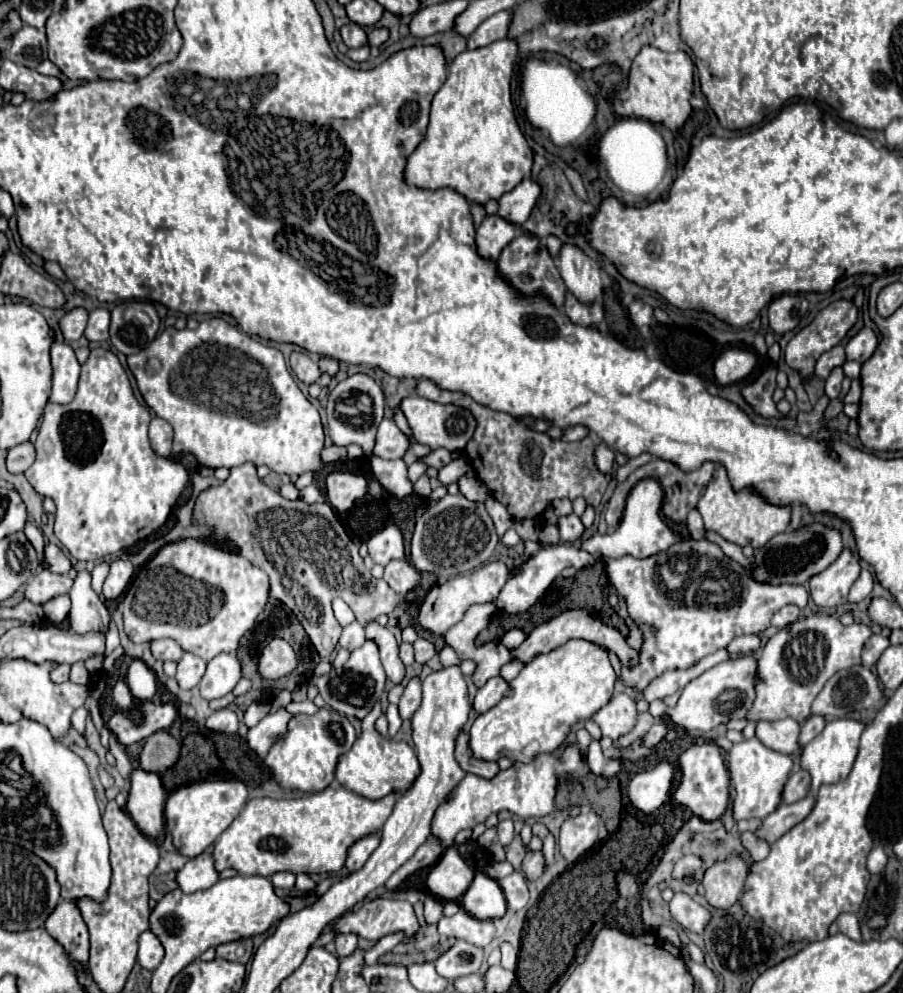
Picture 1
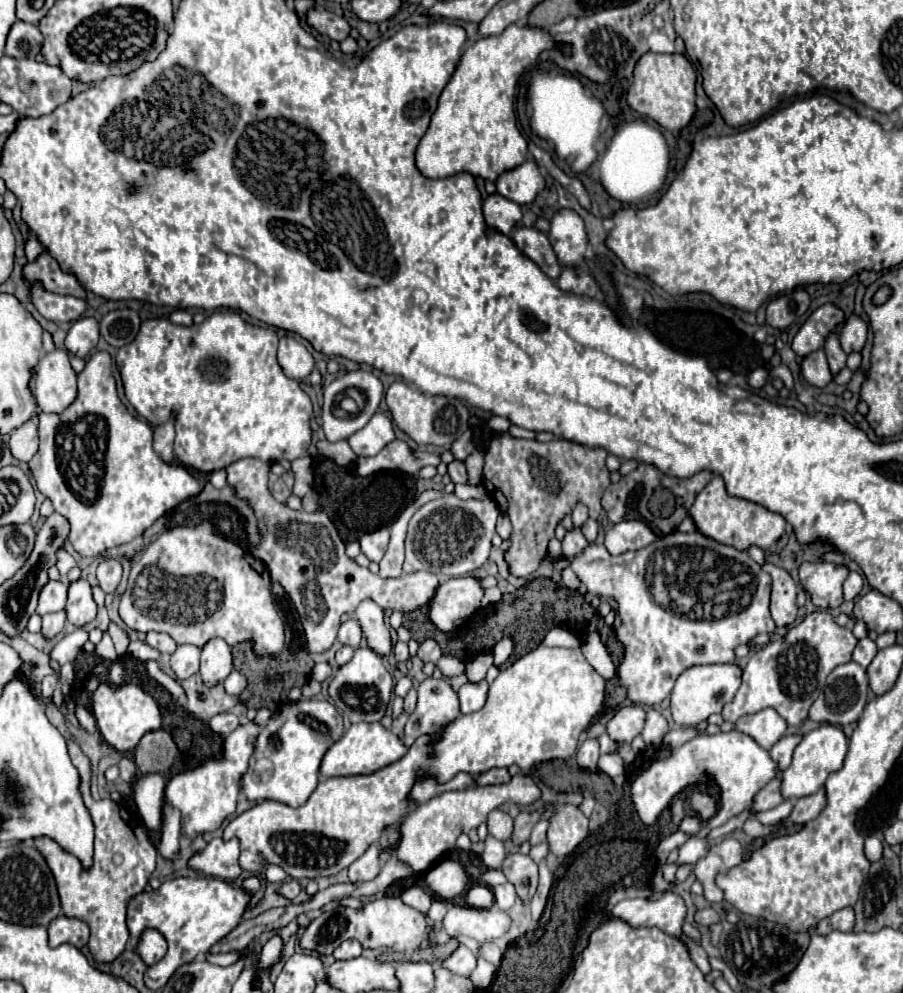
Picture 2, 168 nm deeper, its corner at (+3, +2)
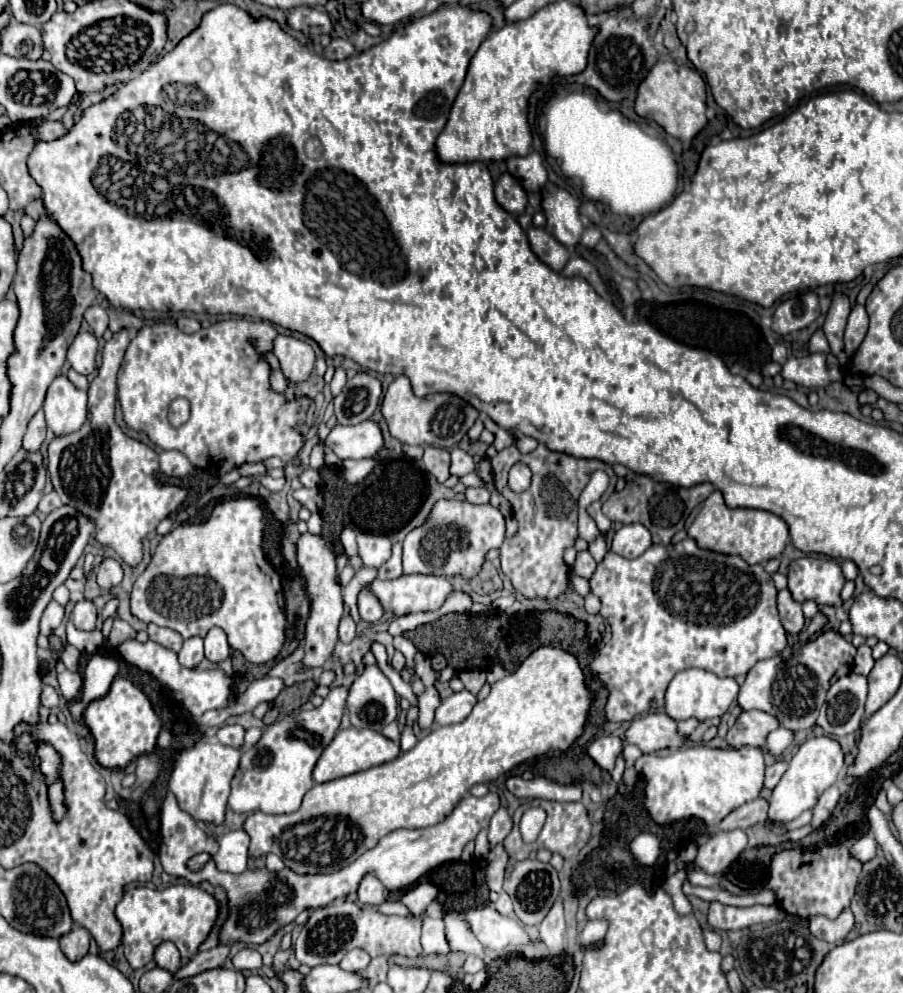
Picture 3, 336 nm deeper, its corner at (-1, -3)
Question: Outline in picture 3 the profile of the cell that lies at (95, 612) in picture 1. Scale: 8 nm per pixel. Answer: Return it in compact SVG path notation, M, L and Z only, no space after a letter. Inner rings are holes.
M80 600L74 604L70 620L78 630L94 630L96 628L96 606L92 600Z

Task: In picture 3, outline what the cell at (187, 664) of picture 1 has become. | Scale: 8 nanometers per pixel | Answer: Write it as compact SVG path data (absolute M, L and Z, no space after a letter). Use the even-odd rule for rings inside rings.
M188 638L188 640L184 640L184 646L178 652L180 664L184 664L186 668L196 668L202 662L202 658L204 658L202 638Z

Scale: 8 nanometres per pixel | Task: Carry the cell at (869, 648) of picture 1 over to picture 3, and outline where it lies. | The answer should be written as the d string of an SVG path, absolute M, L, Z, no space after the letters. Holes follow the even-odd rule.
M862 644L862 646L858 648L856 658L854 658L854 672L868 676L868 672L872 670L872 666L874 666L872 648L870 648L870 646L866 646L866 644Z

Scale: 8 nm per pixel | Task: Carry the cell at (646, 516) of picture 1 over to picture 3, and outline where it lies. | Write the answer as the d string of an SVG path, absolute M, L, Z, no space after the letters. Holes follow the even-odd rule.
M628 524L616 530L612 540L612 550L622 558L636 558L646 548L652 546L650 532L642 524Z

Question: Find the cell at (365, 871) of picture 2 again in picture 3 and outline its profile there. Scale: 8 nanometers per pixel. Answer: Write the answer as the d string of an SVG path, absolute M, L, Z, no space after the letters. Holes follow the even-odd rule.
M364 876L358 886L358 898L364 904L378 906L380 902L384 902L384 886L380 884L380 880L376 880L376 876Z

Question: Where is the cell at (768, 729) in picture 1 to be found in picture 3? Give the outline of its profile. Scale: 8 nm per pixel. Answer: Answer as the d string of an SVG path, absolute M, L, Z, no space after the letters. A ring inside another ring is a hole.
M748 710L742 712L736 720L736 724L728 730L726 740L732 746L756 746L762 748L764 740L770 732L774 732L780 726L780 722L760 710Z

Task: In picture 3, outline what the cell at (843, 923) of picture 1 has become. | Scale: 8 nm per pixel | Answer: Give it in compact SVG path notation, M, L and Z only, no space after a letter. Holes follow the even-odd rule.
M846 908L836 920L828 920L824 916L814 916L810 918L810 932L812 936L820 938L820 940L828 940L828 942L840 942L848 936L848 932L854 928L854 916L852 912Z

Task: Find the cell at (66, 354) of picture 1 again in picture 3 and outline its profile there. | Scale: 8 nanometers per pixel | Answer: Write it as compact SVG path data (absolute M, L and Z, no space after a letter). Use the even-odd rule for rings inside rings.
M66 374L56 376L44 400L46 424L54 434L70 434L86 422L86 392L78 390Z

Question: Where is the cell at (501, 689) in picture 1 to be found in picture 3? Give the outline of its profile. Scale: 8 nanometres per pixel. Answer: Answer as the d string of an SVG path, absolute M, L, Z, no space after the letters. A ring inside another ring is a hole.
M462 690L462 692L456 692L448 698L444 698L436 710L436 724L444 726L444 724L454 724L454 722L466 720L470 716L472 708L476 706L476 702L478 702L476 694L472 694L468 690Z

